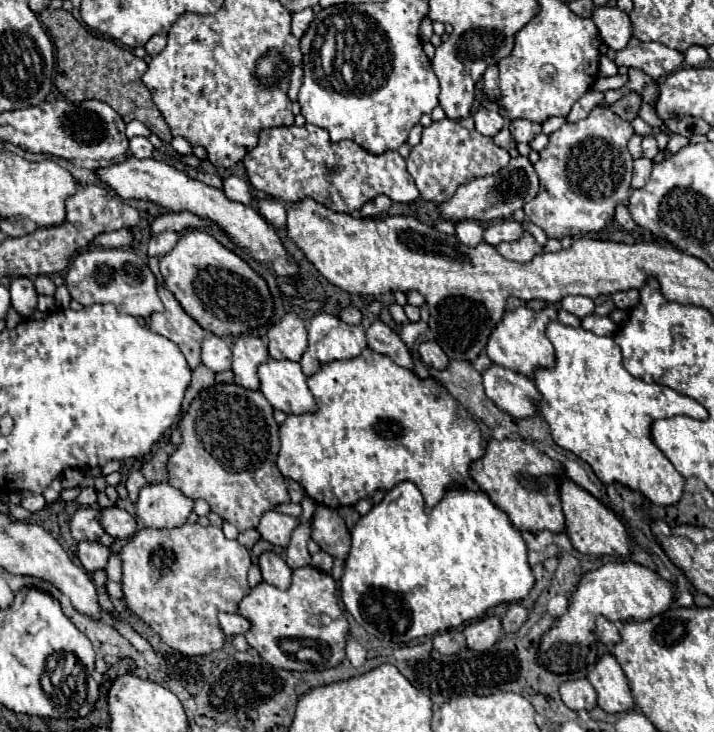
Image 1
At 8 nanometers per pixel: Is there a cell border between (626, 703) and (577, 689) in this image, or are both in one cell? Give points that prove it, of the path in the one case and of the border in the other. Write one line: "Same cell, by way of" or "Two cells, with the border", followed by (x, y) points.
Two cells, with the border (587, 678), (592, 683), (592, 686), (594, 686), (594, 688), (596, 689), (597, 704)

